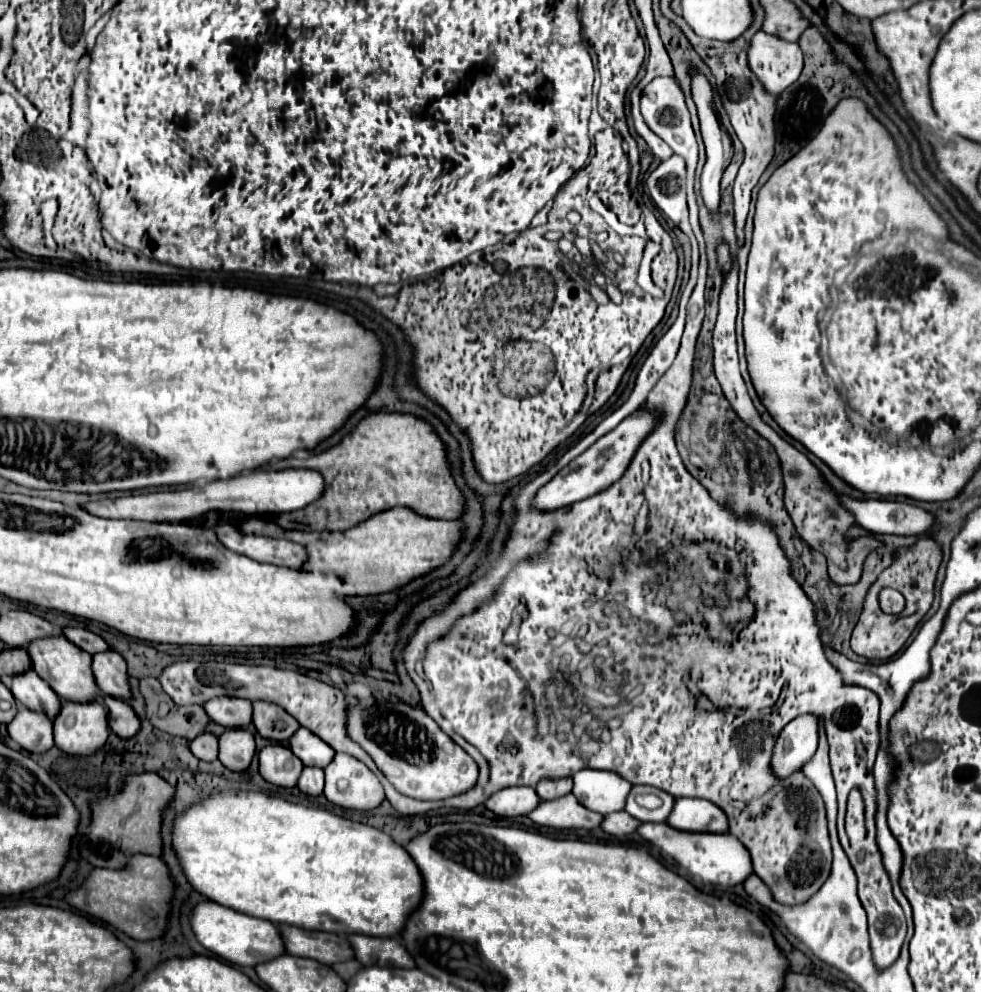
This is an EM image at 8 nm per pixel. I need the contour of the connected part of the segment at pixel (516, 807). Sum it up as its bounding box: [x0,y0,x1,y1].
[485,787,539,817]

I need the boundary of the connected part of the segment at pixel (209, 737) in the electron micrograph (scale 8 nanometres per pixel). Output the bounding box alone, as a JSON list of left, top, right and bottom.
[191,733,217,761]

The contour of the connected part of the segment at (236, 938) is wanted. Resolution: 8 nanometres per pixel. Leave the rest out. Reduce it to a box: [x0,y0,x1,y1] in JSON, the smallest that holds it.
[193,903,285,967]

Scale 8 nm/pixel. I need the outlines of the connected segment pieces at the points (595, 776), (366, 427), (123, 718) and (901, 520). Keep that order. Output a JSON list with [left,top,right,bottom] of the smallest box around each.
[[573,769,633,815],[269,413,467,531],[103,697,141,739],[839,497,935,537]]

